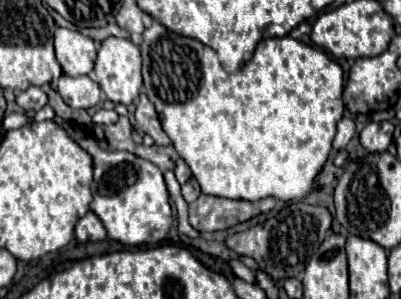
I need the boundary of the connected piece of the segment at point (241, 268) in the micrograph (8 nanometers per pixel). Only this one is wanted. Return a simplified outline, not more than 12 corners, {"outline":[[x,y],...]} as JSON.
{"outline":[[230,259],[234,275],[244,281],[254,281],[252,271],[238,259]]}

